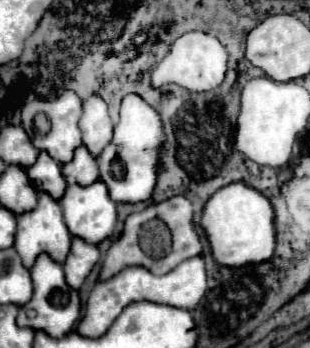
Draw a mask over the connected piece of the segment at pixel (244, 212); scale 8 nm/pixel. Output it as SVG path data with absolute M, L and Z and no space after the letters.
M237 181L221 187L205 205L201 225L209 237L213 257L227 267L263 263L275 251L275 213L271 201L255 187Z

